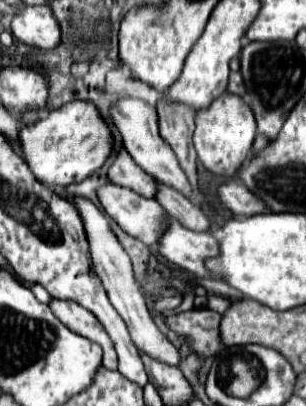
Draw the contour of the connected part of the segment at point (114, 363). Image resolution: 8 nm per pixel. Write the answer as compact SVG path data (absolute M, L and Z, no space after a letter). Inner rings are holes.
M52 299L50 303L52 313L74 333L84 335L86 339L92 339L94 343L98 343L104 351L102 357L102 365L106 369L118 369L118 357L114 351L114 343L112 339L108 339L108 333L104 331L102 323L96 319L96 315L92 315L88 309L82 309L78 303L68 303L62 299Z

